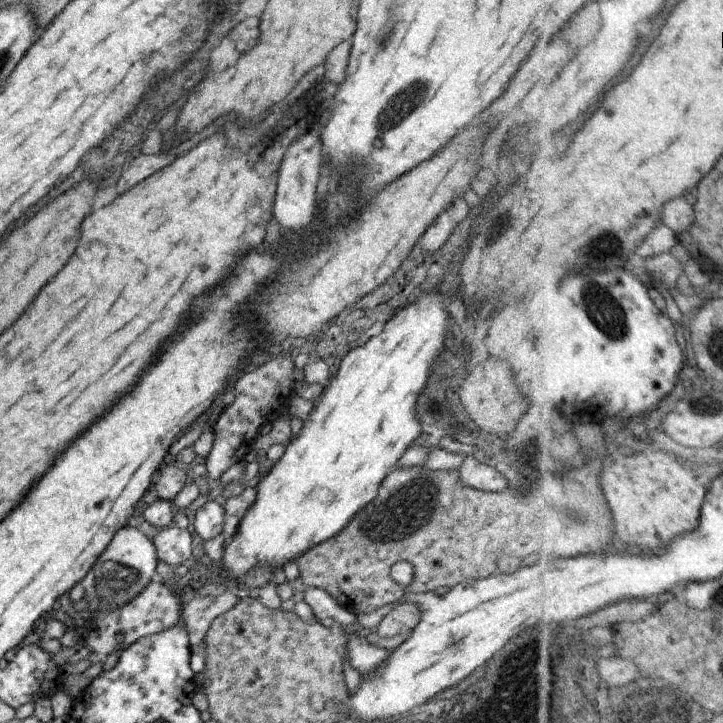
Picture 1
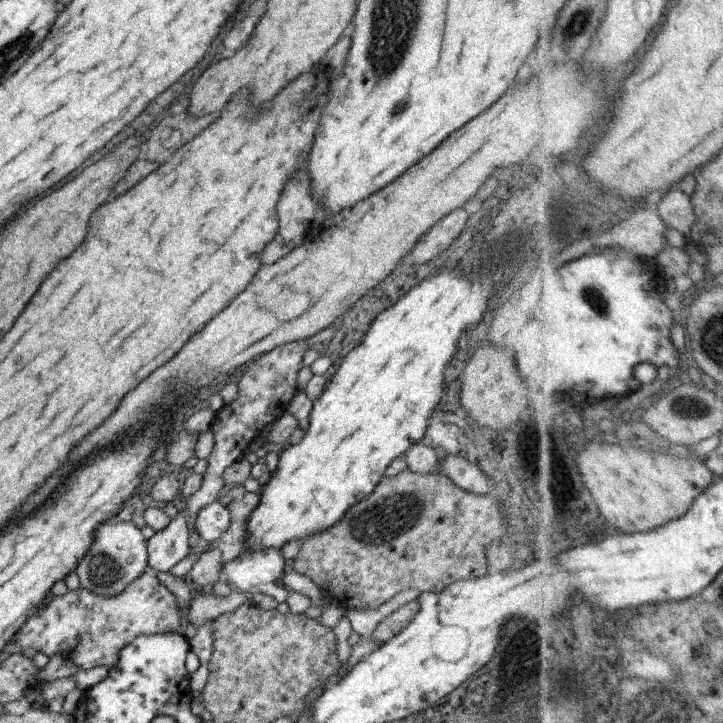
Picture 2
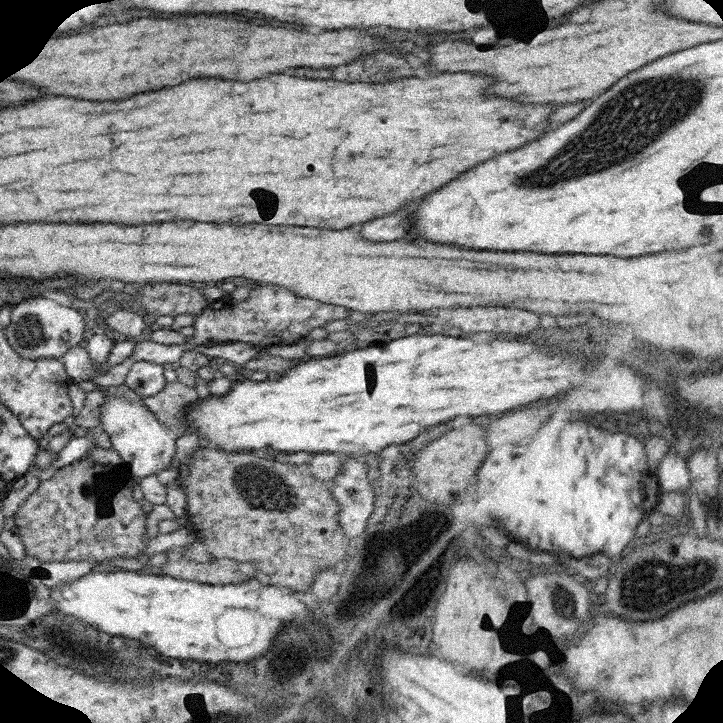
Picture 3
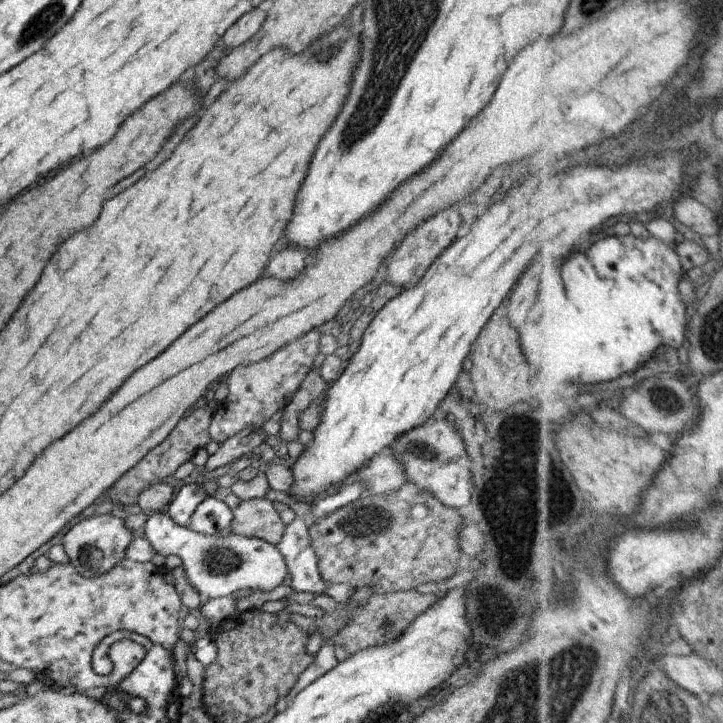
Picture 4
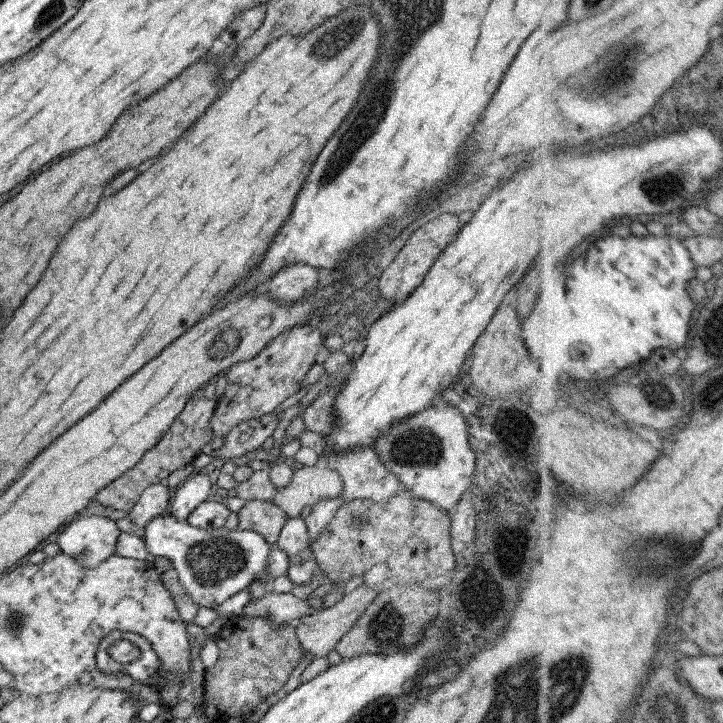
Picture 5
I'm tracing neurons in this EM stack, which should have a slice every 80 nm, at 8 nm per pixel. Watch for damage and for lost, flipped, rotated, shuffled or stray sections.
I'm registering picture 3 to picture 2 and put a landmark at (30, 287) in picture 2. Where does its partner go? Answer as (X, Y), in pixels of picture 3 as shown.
(166, 83)

